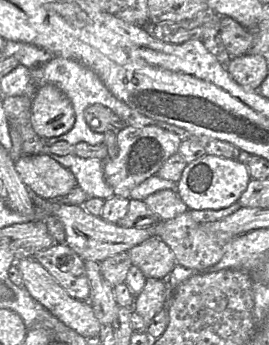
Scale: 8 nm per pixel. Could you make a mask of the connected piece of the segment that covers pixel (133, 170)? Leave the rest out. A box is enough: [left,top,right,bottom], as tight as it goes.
[103,126,182,199]

